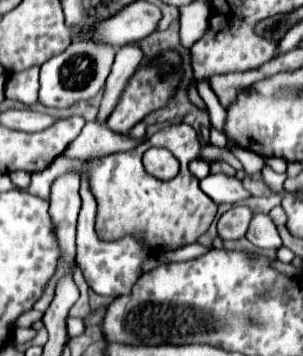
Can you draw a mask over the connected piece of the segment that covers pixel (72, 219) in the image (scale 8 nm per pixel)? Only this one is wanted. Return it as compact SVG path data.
M67 171L57 177L51 185L51 219L55 225L55 233L59 237L61 259L73 261L75 259L75 225L77 215L81 209L79 197L79 173Z

